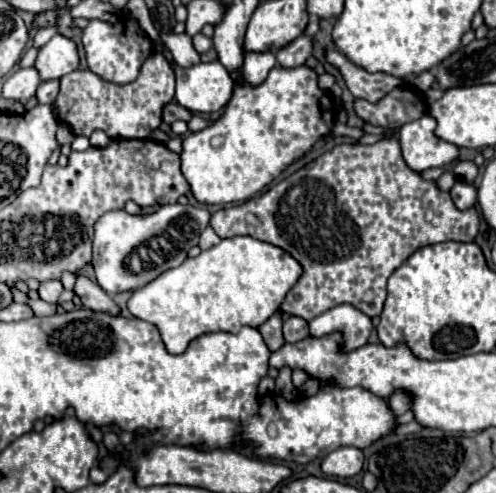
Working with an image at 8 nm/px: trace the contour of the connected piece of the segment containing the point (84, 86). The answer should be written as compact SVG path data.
M154 53L144 61L138 79L128 85L114 85L108 81L102 81L98 75L94 75L88 69L72 71L64 75L60 79L60 93L58 93L58 99L52 103L52 111L62 123L66 123L72 129L74 135L90 137L96 129L100 129L110 139L146 139L154 129L160 127L162 109L166 103L172 101L172 97L174 97L174 71L162 53Z

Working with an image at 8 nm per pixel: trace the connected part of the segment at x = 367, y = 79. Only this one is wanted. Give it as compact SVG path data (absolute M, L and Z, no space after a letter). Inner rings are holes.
M334 45L326 49L326 61L340 71L340 75L344 77L350 93L354 97L360 97L360 99L366 99L366 101L378 101L388 91L392 91L394 87L404 83L402 79L398 79L394 75L368 73L366 69L362 69L362 67L354 65L352 61L348 61Z

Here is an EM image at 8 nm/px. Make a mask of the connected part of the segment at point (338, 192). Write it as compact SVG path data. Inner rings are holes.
M388 135L372 145L336 145L332 151L320 155L306 167L272 185L260 197L256 195L242 205L216 211L210 217L210 227L220 239L250 235L284 249L296 261L300 261L304 273L288 291L280 311L310 321L342 303L350 303L368 317L378 317L386 299L386 283L394 269L398 269L420 247L446 241L474 241L478 235L480 217L474 209L458 211L450 199L450 193L440 191L436 181L426 181L420 173L412 171L402 159L398 139Z

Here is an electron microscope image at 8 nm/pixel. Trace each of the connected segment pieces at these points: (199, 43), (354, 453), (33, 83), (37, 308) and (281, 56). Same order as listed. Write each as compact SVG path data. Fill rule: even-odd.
M198 33L192 37L192 41L199 54L203 54L213 47L212 39L207 38L202 33Z
M338 447L322 461L322 471L328 477L354 477L364 467L364 453L356 447Z
M34 67L18 69L12 77L6 79L6 83L2 87L2 97L26 103L30 97L34 97L38 85L40 85L40 77Z
M30 297L30 307L36 315L52 315L56 311L56 305L50 305L50 303L44 303L42 299L36 299L36 297Z
M300 35L298 39L294 39L290 45L282 47L276 53L276 61L280 67L284 69L292 69L292 67L300 67L304 65L304 61L312 55L312 39L306 35Z

